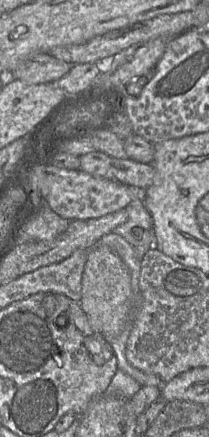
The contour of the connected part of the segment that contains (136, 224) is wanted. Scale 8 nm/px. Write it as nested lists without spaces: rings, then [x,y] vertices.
[[[129,186],[132,201],[125,207],[128,218],[113,232],[122,236],[133,247],[149,244],[155,245],[153,218],[144,203],[144,190]]]

